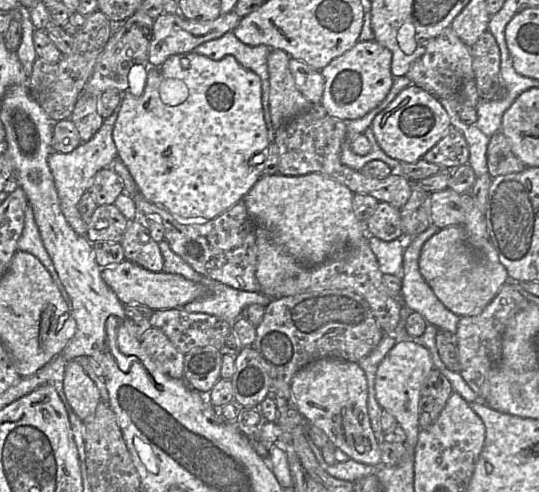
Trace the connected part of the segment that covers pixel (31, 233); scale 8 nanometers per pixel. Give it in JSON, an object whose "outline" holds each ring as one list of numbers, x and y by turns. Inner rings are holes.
{"outline":[[27,204,24,216,24,227,21,236,17,241,17,249,23,252,28,252,34,255,42,265,47,269,54,283,57,285,63,299,71,309,71,302,67,292,61,283,58,274,55,270,53,262,49,257,34,219,32,207]]}

